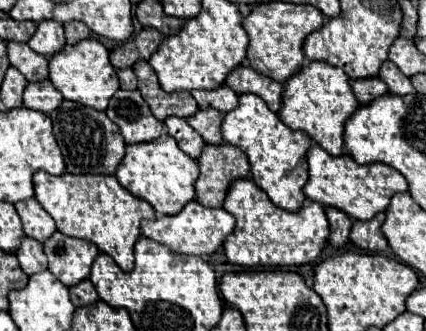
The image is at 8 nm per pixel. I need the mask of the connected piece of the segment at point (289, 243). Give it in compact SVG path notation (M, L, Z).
M239 179L231 185L223 209L237 219L235 231L225 241L225 255L233 265L259 269L307 265L321 255L329 237L329 223L321 205L311 201L297 213L283 211L251 179Z

